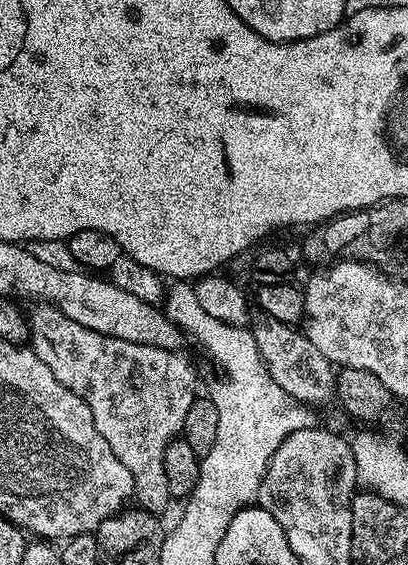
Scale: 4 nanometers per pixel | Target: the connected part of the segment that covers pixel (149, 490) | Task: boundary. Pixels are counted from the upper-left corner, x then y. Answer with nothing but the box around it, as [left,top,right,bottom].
[28,301,198,517]

